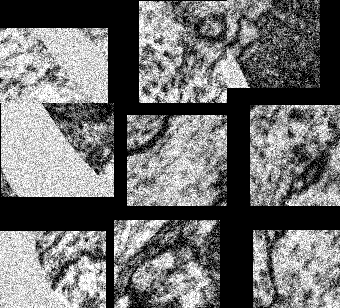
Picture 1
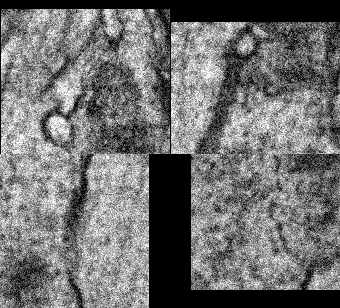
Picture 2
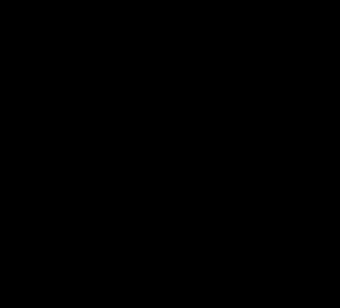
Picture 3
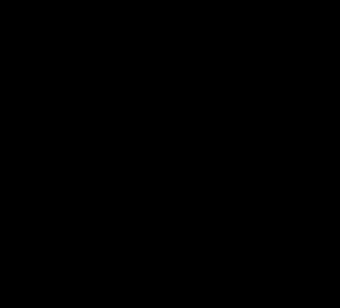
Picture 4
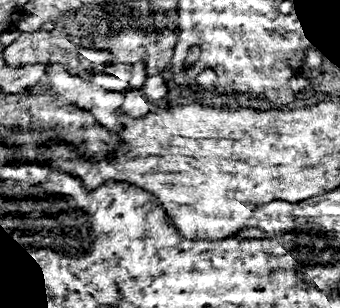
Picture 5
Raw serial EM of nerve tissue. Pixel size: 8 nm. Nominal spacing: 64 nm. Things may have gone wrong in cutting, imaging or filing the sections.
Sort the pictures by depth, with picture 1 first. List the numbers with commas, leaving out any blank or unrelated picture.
1, 2, 5

